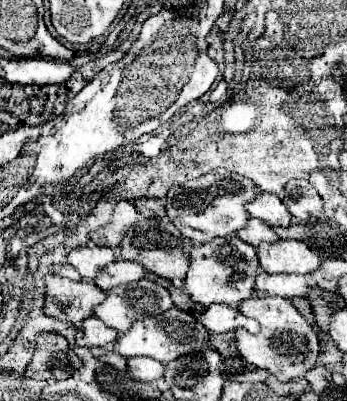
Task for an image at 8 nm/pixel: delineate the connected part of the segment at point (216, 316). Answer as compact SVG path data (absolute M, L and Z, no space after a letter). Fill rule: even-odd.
M209 305L203 311L201 323L211 331L211 333L227 333L235 331L237 327L247 329L251 333L258 333L260 326L251 318L245 317L241 311L229 305Z

